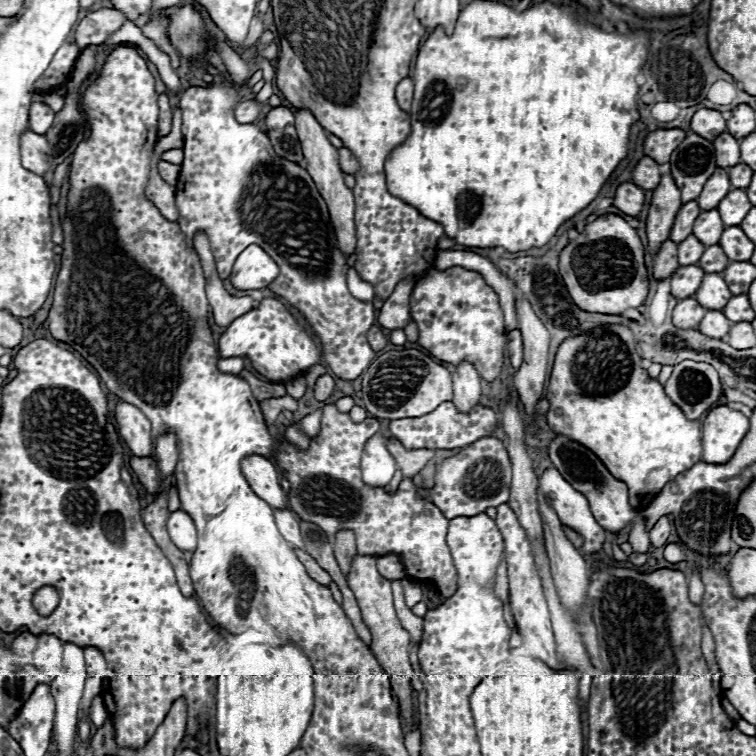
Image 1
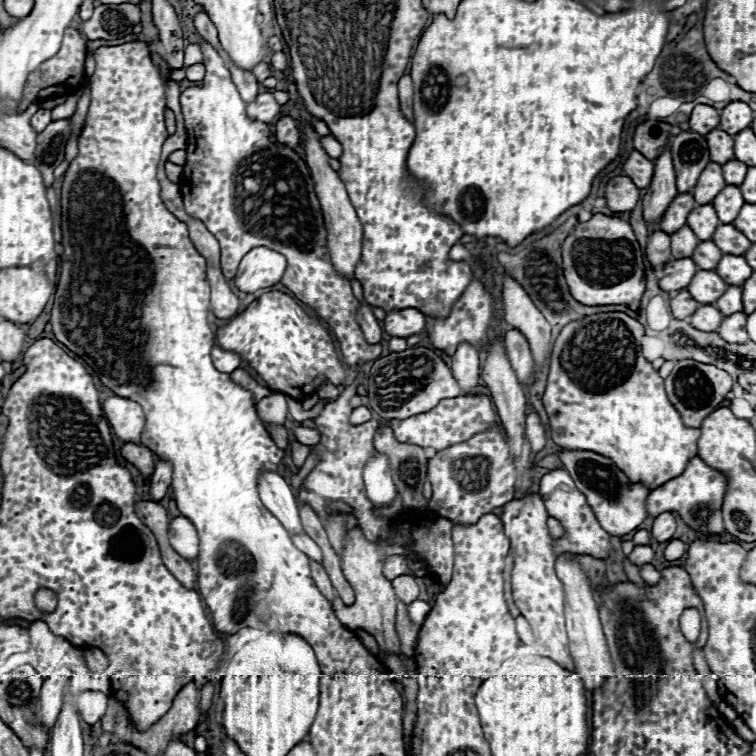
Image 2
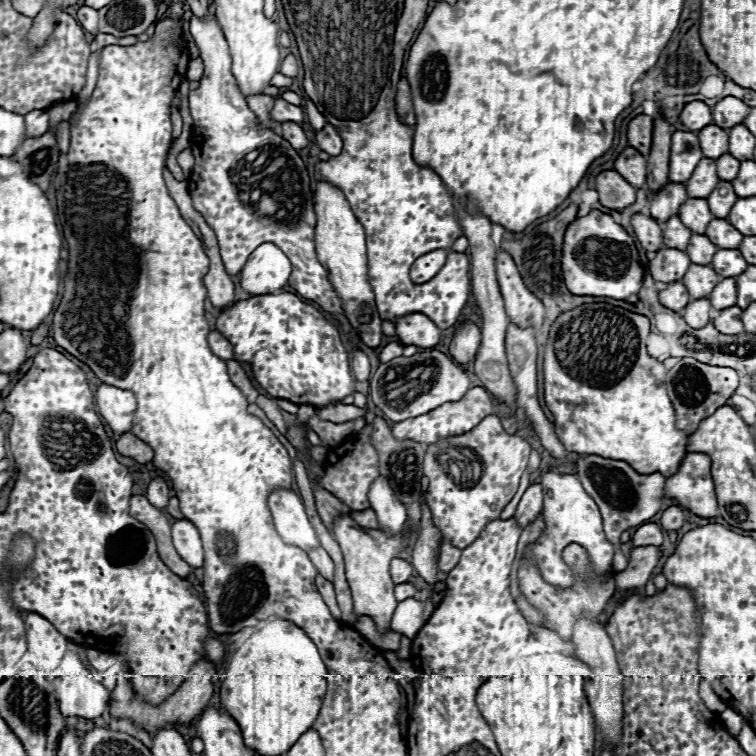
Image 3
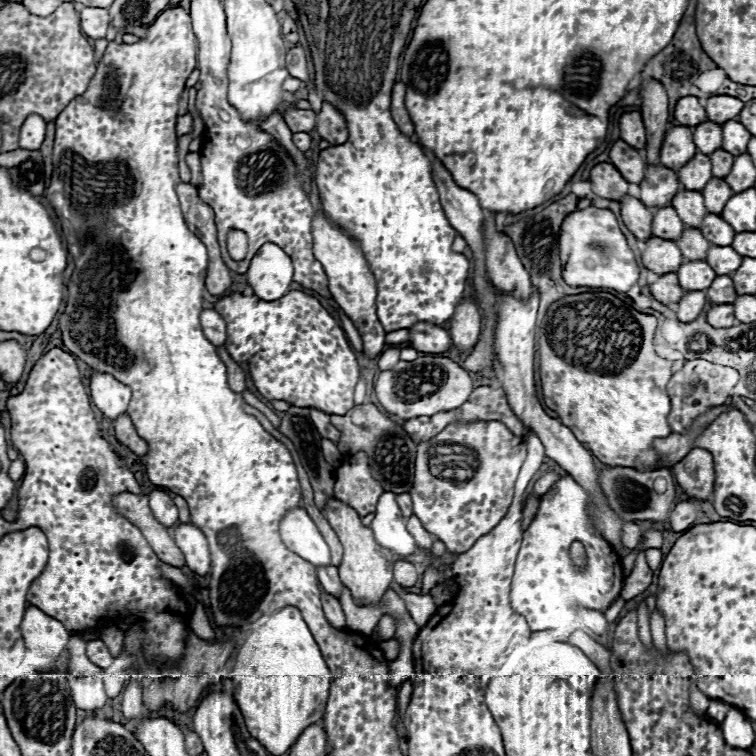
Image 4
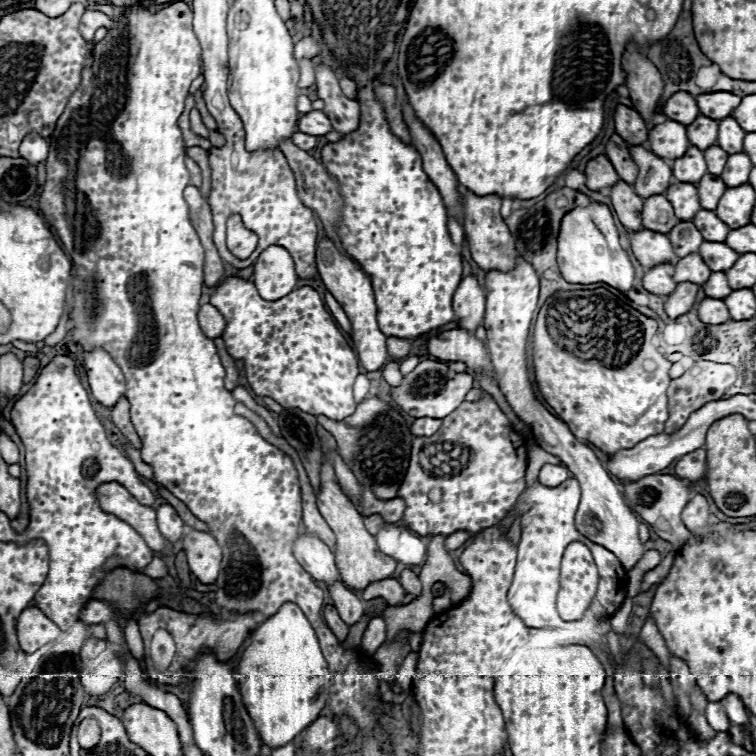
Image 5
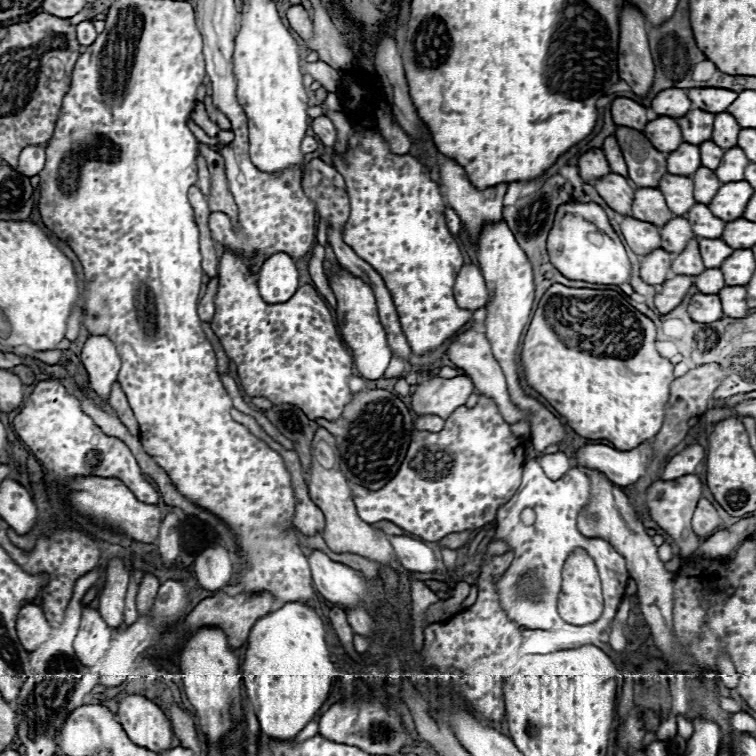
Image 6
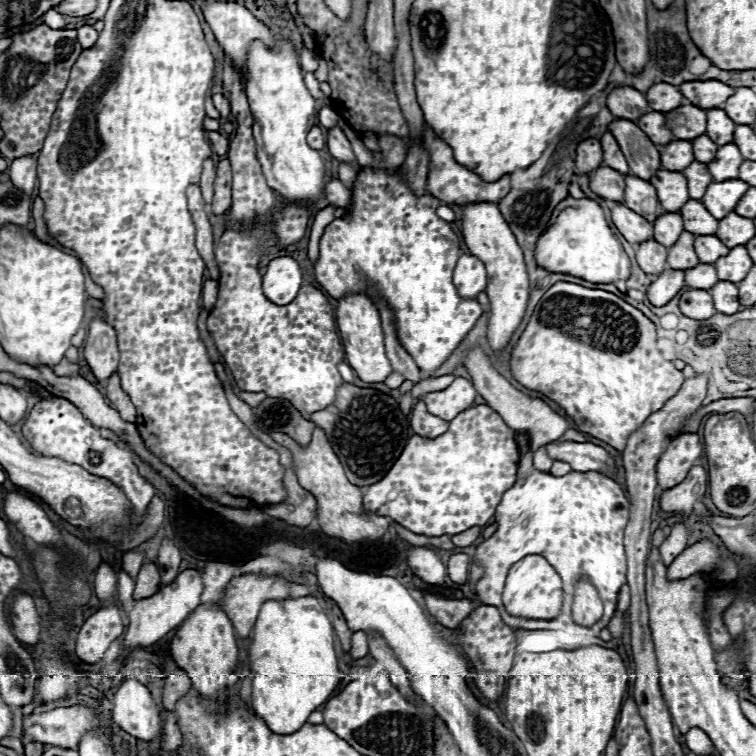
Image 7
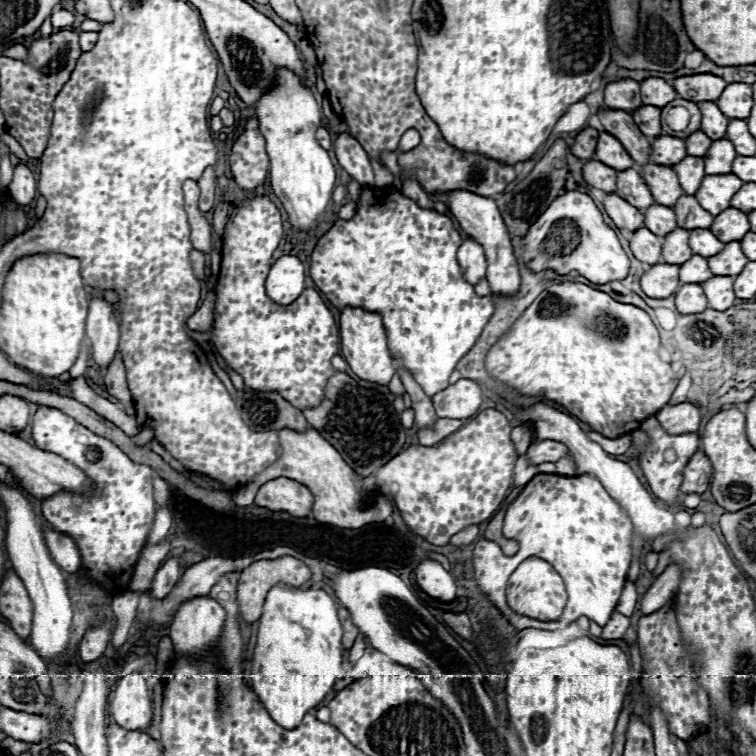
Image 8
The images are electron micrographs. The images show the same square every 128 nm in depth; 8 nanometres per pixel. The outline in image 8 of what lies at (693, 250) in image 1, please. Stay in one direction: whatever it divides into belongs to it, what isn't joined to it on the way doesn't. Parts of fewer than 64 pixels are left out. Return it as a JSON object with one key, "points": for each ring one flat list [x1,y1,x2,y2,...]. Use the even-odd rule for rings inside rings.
{"points":[[634,168,620,170,616,178,618,178,616,180,616,194,620,198,624,198,626,202,630,202,632,206,636,206,640,210,654,204,654,198,652,198,652,194,638,170,634,170]]}

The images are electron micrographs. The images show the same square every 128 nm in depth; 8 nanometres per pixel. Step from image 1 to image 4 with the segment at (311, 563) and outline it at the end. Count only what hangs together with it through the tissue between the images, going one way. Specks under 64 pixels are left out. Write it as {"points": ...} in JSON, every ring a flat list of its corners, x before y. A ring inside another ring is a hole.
{"points":[[322,592,322,604,324,604,324,614,326,614,328,622,330,622,334,628,340,628,340,630,346,628,346,620,344,620,344,612,342,612,340,602,338,602,334,596]]}

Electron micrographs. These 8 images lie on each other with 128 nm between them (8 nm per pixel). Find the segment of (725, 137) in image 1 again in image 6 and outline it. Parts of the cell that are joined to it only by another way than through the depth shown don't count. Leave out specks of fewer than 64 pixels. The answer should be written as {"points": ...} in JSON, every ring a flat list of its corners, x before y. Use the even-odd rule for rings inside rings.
{"points":[[692,108,686,116,676,118,676,122,682,130,682,138,688,144,702,144,712,138,714,116,710,112,700,112,698,108]]}

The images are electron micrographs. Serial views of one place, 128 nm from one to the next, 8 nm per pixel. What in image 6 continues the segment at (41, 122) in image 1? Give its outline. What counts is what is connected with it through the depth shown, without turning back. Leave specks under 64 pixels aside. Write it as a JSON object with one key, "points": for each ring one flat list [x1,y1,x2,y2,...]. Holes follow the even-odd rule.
{"points":[[26,146,20,154,20,160,18,160,18,166,16,166,16,172,32,178,36,176,42,168,44,168,44,146]]}

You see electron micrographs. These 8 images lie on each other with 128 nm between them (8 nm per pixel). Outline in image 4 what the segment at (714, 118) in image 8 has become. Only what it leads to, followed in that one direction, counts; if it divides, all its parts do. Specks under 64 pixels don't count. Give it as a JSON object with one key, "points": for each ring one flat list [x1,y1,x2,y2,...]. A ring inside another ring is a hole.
{"points":[[728,120,722,124,722,134,724,134,724,140,722,140,722,150,730,152,732,156,740,156,746,152,746,144,748,140,752,138,752,134,736,120]]}

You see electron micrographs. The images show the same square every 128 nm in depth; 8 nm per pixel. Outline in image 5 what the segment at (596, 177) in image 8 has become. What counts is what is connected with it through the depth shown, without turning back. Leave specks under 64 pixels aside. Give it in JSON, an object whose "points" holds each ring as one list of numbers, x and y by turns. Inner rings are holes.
{"points":[[618,180,614,186,608,188,608,196,612,200,612,206,616,210,618,220,628,230,640,230,642,228,640,212,642,212,644,200,632,190,632,186,626,184,624,180]]}

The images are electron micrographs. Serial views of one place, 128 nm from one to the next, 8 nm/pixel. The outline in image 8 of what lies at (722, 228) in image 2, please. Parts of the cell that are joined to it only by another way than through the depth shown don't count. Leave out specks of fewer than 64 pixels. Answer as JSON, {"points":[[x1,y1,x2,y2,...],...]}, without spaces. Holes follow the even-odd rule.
{"points":[[686,194,680,196,672,208,676,212,678,228,686,228,686,230,710,228,712,220,714,220,714,216,710,212,700,208,700,204,694,196,686,196]]}

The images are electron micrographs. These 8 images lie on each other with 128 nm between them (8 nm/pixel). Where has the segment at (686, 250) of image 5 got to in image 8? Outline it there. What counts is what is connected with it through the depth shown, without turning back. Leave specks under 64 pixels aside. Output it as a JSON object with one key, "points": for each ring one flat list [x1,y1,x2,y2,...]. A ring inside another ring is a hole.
{"points":[[652,204,650,208,644,210,644,226,658,236,666,236,676,228,674,210,662,204]]}

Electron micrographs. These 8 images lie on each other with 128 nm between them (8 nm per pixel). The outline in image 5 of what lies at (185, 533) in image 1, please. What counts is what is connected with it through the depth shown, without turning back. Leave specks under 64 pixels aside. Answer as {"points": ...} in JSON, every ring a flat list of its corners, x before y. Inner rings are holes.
{"points":[[190,532,184,538,184,550,188,556,190,570,202,584,214,584,220,574,222,552,216,544,216,538,208,532]]}

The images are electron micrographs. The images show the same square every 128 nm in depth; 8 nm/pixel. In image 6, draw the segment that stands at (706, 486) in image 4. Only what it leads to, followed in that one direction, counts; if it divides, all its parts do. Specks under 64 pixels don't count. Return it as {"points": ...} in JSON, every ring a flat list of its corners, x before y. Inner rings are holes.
{"points":[[688,444,684,450,674,454,664,466,662,480,678,480,686,474,692,474,696,466,704,460,704,448,700,444]]}

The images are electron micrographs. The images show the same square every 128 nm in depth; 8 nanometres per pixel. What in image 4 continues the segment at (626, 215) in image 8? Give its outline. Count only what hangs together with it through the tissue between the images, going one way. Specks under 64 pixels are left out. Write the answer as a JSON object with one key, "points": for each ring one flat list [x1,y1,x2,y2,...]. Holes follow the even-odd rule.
{"points":[[650,236,644,242,644,250,642,250,642,264,656,272,656,274,668,274,668,272,676,272,678,266,682,264,684,256,680,254,678,246,672,240,664,240,658,236]]}

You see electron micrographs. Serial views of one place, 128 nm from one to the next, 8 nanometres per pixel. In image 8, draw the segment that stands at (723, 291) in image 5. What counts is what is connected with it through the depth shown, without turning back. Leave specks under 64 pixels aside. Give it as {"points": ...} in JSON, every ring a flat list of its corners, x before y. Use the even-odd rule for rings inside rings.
{"points":[[692,254,684,264,680,264,680,282,704,282,712,278,712,272,708,268,708,260,704,256]]}

